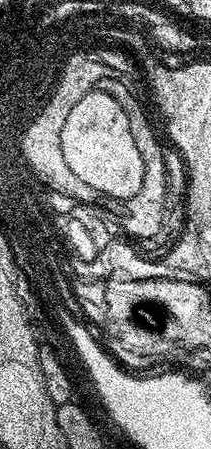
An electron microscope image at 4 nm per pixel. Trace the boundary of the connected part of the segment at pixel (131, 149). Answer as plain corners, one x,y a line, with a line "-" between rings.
97,89
80,97
68,119
64,122
63,133
60,135
60,145
64,149
64,161
86,187
98,191
99,196
123,201
138,193
145,181
144,161
141,160
140,150
136,149
136,142
132,139
132,130
128,127
128,119
120,105
108,94

